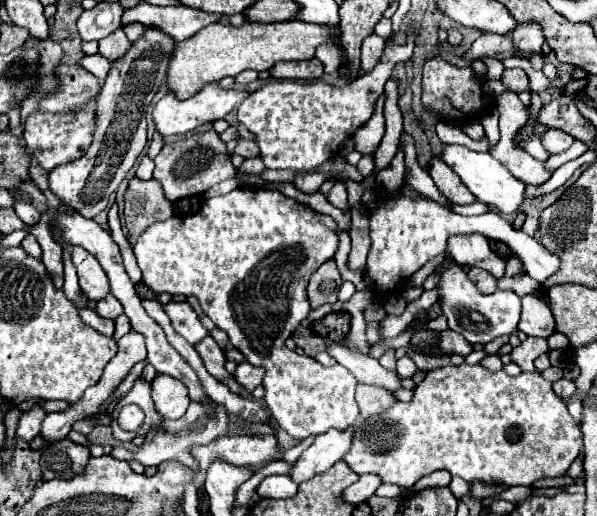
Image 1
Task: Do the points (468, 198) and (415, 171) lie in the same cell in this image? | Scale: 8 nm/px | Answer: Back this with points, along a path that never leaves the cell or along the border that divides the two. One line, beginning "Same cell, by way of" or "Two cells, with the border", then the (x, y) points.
Two cells, with the border (428, 171), (431, 178), (435, 181), (437, 188), (451, 203)

